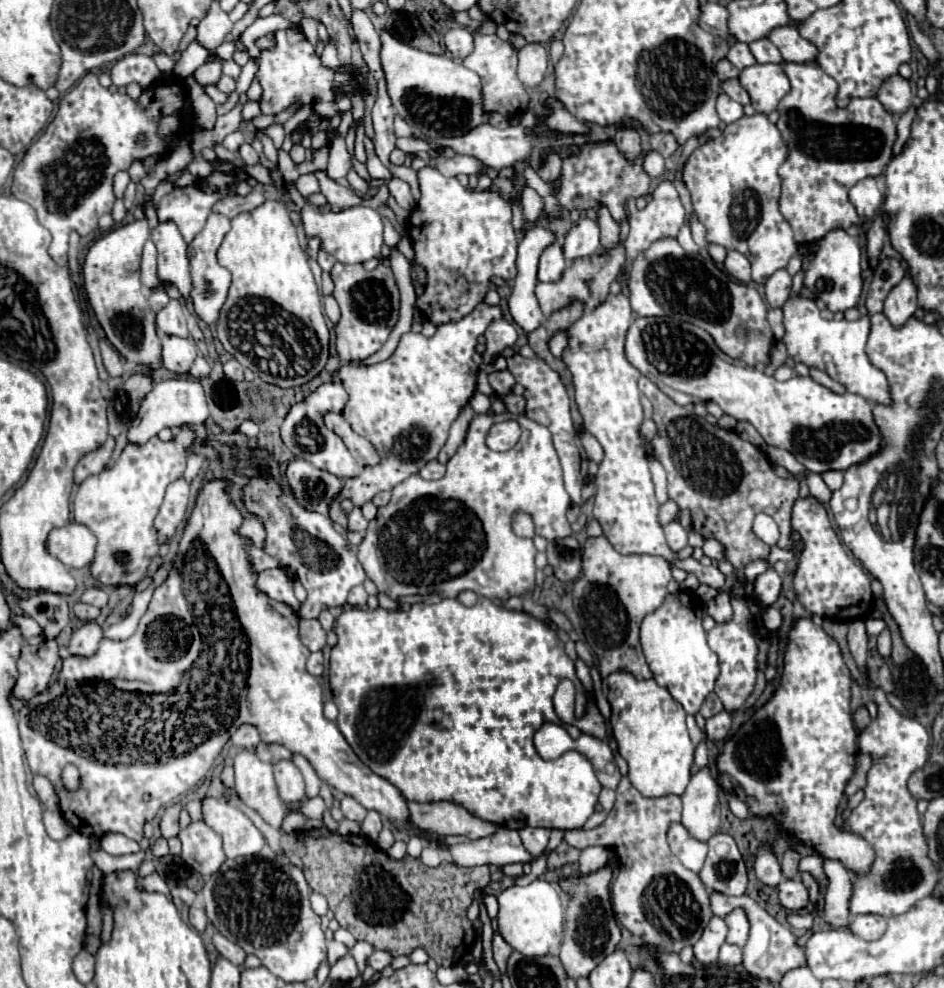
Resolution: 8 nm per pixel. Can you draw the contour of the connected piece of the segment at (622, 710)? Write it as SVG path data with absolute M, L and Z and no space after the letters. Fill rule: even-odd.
M619 671L603 679L603 683L609 687L607 691L607 701L611 705L611 727L613 727L613 737L619 747L619 755L627 761L629 765L629 779L633 787L647 797L663 797L663 795L681 795L691 779L689 769L693 765L693 751L695 745L689 739L687 725L685 725L685 711L679 701L675 701L667 689L659 687L653 679L649 681L637 681L631 673Z

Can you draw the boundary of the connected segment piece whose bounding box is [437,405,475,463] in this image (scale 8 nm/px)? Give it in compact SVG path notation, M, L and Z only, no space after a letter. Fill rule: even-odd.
M467 405L467 407L463 407L463 411L461 411L461 413L459 413L459 417L457 417L457 421L451 425L451 433L449 433L447 443L443 445L443 449L441 449L439 457L437 457L437 461L439 461L439 463L447 463L447 461L455 455L455 451L463 445L465 435L467 435L469 421L471 421L473 417L475 417L473 409L471 409L469 405Z

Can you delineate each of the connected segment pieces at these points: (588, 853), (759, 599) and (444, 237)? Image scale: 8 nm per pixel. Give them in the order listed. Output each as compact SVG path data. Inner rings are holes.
M585 847L579 857L579 865L581 865L579 871L583 875L597 871L599 867L603 867L607 863L609 857L611 857L611 851L607 847Z
M767 569L765 573L761 573L753 581L753 591L751 591L749 597L757 605L767 607L767 605L773 605L777 601L779 593L781 593L781 577L773 569Z
M429 165L417 171L417 179L421 185L421 209L417 203L411 211L407 235L417 265L425 269L427 283L423 295L415 301L415 309L439 327L469 315L485 299L491 277L515 279L517 237L511 225L511 207L499 193L465 191L455 177L443 177Z

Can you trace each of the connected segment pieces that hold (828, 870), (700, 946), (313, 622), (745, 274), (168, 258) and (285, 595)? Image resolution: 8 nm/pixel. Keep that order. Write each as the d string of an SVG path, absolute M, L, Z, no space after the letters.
M825 861L823 871L829 879L825 895L825 921L833 927L847 927L851 921L849 899L853 895L853 877L839 861Z
M713 917L705 929L705 933L701 935L701 939L693 945L693 953L695 959L703 965L713 965L717 963L717 953L721 949L721 945L725 943L727 937L727 925L721 917Z
M301 619L301 641L309 651L321 651L327 643L327 633L317 619Z
M729 251L727 259L725 259L725 269L735 279L739 279L743 283L751 283L751 263L745 255L741 255L737 251Z
M173 221L157 223L157 227L151 231L151 241L155 243L159 253L159 277L163 281L173 283L179 289L179 293L187 299L187 291L191 291L187 243L183 241L177 225Z
M275 567L275 569L265 569L259 573L259 579L257 579L257 587L267 593L271 599L277 599L277 601L283 601L287 603L289 607L293 607L295 611L299 611L299 601L297 597L293 595L293 585L291 585L291 575L281 569L281 567Z

